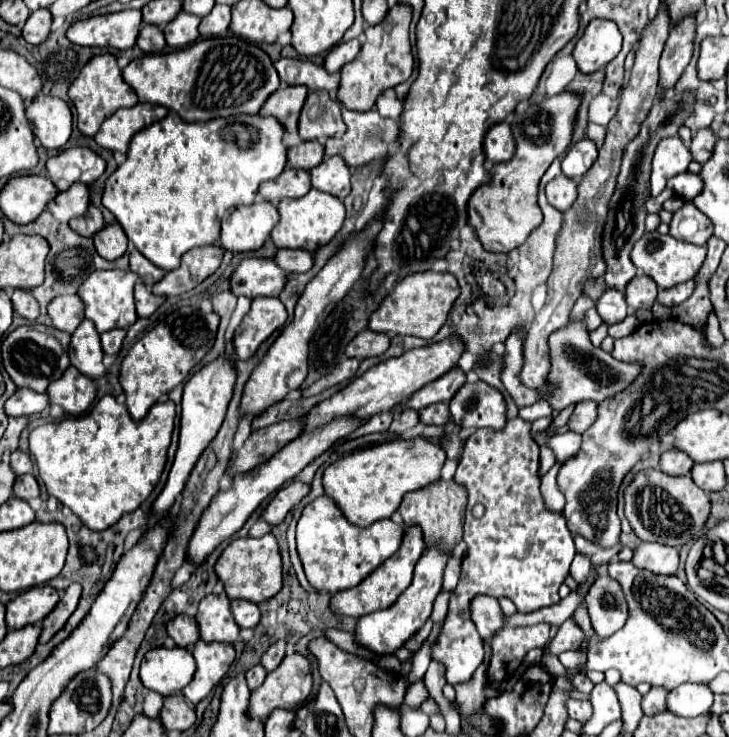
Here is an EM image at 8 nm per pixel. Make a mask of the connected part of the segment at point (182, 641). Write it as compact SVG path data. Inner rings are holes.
M176 615L172 621L170 621L170 627L168 627L168 635L174 639L174 643L178 647L192 647L198 639L200 639L200 633L198 633L198 623L194 617L190 615Z

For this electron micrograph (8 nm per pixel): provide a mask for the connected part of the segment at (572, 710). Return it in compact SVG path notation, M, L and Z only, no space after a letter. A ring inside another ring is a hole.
M568 699L568 701L566 701L566 709L568 709L568 717L574 717L574 719L578 719L578 721L588 721L588 719L590 719L590 713L592 713L590 701Z

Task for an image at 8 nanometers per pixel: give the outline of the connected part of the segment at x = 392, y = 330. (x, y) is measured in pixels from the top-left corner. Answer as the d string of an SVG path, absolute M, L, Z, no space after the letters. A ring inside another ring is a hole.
M414 273L402 279L394 291L380 303L380 307L370 317L370 329L388 335L414 335L422 339L432 339L438 329L446 323L448 311L460 295L458 281L452 273Z

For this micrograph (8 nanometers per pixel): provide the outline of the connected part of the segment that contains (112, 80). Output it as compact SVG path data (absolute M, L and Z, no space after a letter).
M112 53L96 55L94 59L90 59L90 63L86 63L86 67L82 67L82 71L78 73L78 79L74 79L74 83L70 85L68 97L78 113L78 129L90 137L94 137L98 133L102 121L106 117L110 117L116 109L134 107L138 103L134 89L124 83L122 71Z

